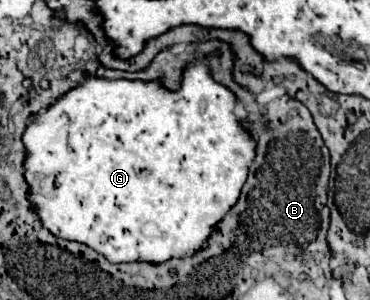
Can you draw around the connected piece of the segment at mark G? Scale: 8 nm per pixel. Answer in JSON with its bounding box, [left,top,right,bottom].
[22,53,256,263]

